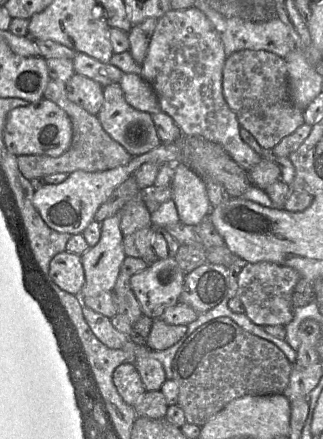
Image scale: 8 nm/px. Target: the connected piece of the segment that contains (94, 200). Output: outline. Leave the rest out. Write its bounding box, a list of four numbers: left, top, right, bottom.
[34,143,179,235]

